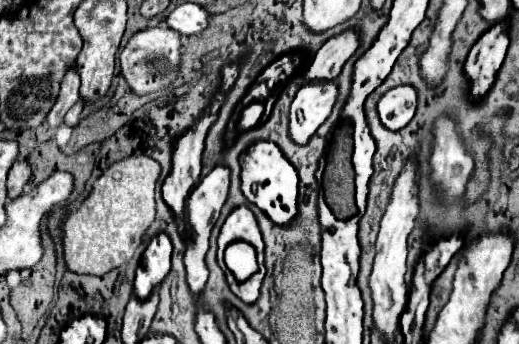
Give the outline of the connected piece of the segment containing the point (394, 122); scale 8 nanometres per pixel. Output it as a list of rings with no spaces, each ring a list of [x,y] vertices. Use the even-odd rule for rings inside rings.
[[[396,86],[388,90],[380,102],[378,102],[378,114],[382,124],[388,130],[400,130],[404,124],[408,124],[416,112],[416,88],[414,86]]]

